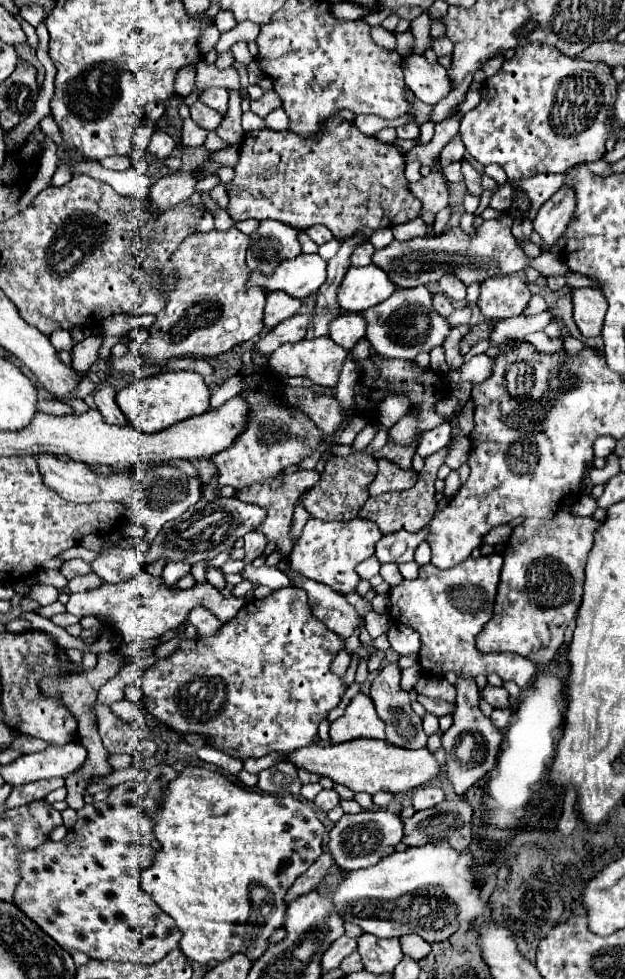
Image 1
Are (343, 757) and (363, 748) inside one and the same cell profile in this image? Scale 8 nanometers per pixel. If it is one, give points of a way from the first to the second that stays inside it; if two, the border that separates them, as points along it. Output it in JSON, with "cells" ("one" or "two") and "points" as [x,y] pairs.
{"cells":"one","points":[[353,748]]}

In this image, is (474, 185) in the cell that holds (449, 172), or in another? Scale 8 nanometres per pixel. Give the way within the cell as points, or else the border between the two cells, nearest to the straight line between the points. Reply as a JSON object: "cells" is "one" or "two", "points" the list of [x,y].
{"cells":"two","points":[[460,162],[462,165],[461,171],[464,177],[463,181]]}

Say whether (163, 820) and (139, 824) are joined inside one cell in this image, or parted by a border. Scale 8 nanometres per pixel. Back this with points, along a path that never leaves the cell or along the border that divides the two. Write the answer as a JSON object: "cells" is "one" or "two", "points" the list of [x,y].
{"cells":"two","points":[[158,849],[159,843],[154,837],[151,816],[153,816],[158,803],[161,801],[161,793]]}

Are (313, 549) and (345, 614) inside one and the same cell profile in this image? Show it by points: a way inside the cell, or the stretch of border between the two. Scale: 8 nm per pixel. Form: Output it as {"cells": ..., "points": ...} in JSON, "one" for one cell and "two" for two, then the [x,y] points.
{"cells":"two","points":[[292,571],[308,579],[313,579],[318,583],[328,585],[328,587],[337,591],[340,595],[345,596]]}

